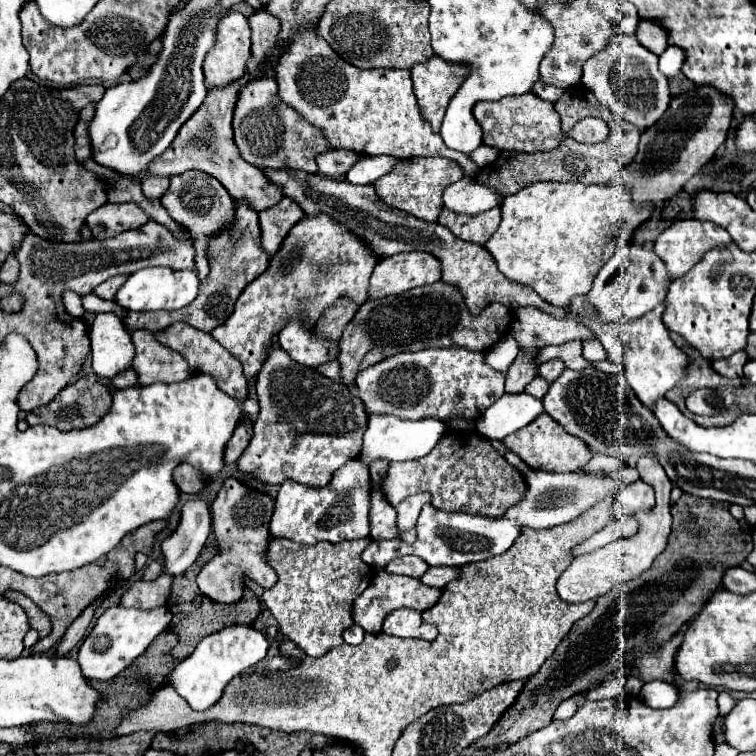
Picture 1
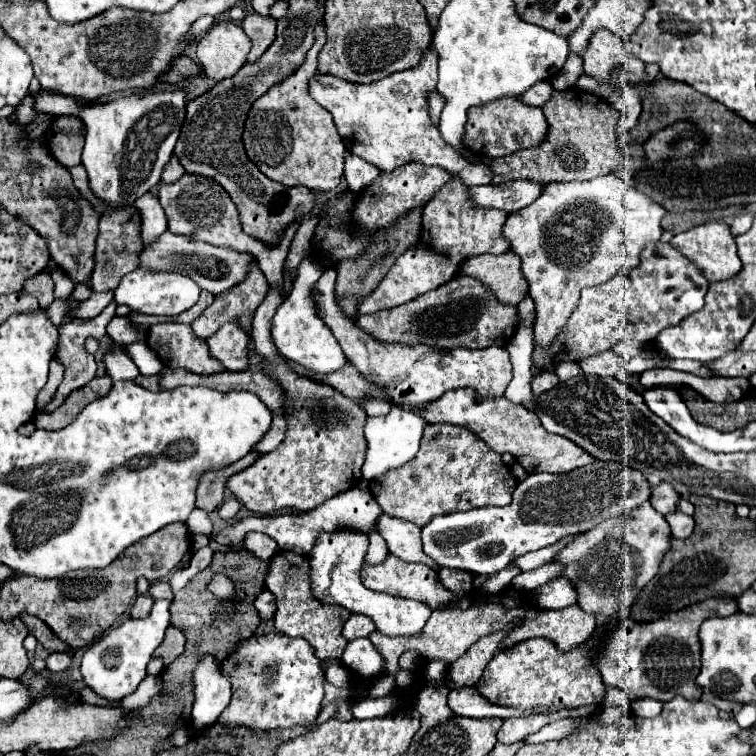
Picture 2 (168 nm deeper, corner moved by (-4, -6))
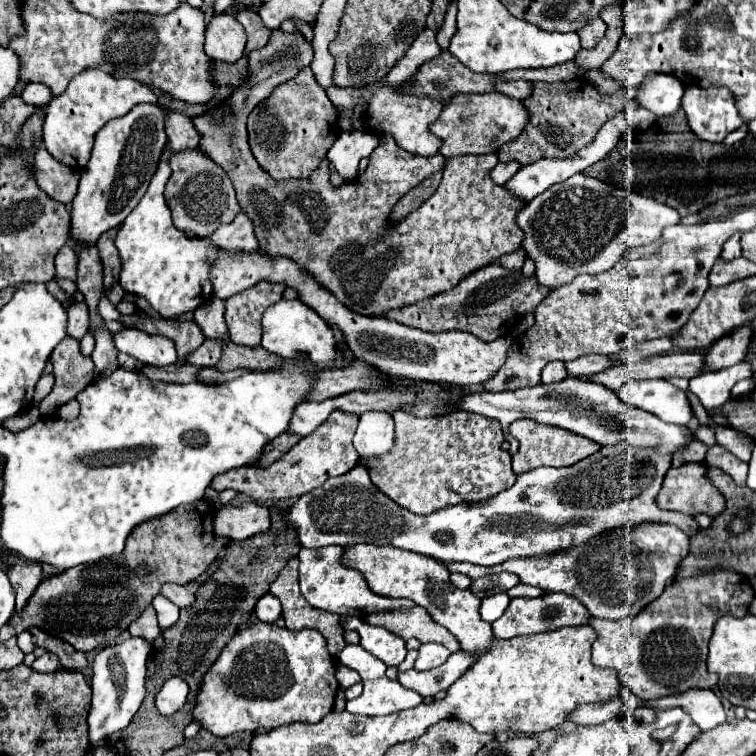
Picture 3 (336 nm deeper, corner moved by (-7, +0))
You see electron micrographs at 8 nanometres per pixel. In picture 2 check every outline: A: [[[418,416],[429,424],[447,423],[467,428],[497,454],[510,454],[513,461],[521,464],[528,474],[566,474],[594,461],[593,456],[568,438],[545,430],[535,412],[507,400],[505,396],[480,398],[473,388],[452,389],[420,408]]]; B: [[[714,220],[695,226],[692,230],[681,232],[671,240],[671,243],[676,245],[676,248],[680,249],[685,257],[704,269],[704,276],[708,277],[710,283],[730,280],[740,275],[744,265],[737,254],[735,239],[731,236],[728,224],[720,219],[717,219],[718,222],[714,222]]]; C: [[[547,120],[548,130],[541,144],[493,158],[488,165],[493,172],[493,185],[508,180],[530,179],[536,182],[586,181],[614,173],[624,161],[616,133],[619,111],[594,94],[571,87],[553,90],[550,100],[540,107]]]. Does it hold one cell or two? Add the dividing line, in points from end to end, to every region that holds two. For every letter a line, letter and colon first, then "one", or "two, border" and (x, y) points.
A: one
B: one
C: one

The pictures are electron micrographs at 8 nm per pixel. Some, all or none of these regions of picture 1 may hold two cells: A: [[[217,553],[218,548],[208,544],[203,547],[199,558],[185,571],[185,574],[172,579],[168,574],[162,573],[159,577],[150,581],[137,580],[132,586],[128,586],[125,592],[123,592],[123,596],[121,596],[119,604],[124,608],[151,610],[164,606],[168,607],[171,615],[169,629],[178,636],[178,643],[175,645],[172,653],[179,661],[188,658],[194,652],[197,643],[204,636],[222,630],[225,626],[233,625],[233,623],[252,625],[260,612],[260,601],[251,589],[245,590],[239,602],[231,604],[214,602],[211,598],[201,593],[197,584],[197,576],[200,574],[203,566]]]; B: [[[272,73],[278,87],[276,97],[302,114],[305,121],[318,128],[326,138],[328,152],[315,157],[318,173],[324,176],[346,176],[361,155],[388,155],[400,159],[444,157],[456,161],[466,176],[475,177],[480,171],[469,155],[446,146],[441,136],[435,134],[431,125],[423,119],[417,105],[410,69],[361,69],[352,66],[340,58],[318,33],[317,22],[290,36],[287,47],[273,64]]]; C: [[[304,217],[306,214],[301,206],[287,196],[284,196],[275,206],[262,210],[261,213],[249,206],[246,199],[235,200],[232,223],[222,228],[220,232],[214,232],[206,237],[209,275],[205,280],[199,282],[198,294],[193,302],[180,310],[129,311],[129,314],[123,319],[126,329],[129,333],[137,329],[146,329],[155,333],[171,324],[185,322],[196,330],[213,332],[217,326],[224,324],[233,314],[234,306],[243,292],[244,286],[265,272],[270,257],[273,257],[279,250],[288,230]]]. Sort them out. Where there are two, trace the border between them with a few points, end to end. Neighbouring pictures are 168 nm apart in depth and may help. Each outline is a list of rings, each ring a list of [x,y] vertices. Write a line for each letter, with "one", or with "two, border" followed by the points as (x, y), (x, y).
A: two, border (172, 579), (171, 589), (165, 605)
B: two, border (328, 150), (335, 148), (350, 149), (360, 155)
C: two, border (259, 213), (261, 242), (269, 257)

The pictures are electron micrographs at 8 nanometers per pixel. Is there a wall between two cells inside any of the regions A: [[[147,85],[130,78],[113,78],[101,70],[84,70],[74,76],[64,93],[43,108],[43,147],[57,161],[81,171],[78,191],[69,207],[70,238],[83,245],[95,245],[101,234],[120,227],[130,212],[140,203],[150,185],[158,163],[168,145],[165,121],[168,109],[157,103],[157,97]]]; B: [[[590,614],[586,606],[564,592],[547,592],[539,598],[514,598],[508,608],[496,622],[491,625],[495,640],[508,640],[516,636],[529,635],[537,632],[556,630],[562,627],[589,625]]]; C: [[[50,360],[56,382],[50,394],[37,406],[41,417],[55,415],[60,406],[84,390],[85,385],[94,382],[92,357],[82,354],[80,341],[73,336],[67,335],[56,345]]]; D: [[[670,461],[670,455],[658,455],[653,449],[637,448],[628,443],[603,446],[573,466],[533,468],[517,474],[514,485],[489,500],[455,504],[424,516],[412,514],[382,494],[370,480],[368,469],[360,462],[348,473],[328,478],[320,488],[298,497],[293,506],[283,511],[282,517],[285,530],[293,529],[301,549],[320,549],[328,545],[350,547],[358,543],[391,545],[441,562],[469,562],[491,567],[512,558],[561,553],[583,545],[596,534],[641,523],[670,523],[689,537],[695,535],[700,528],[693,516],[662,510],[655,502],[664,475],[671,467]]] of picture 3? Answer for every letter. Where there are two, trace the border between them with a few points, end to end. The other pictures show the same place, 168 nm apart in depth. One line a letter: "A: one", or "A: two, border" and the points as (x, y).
A: two, border (156, 103), (138, 102), (125, 113), (110, 119), (93, 136), (90, 155), (80, 170)
B: one
C: one
D: one

